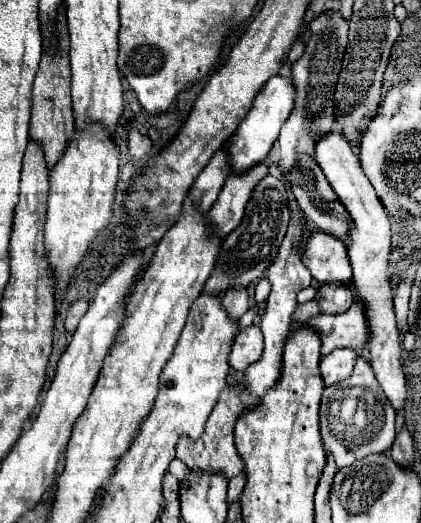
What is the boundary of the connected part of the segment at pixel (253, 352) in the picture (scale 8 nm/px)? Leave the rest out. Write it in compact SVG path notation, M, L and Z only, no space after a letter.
M249 325L239 331L235 337L233 349L229 353L229 365L237 371L245 371L251 363L255 363L263 353L263 333L259 325Z

